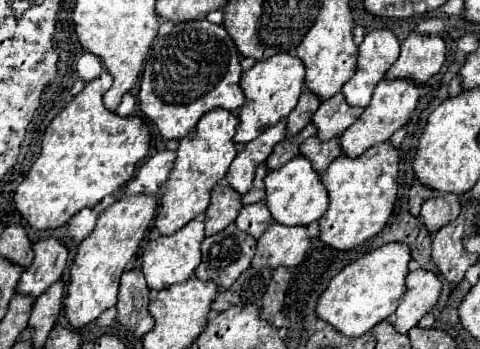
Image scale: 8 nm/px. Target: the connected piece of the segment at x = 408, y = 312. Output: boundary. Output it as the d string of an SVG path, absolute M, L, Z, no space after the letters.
M414 269L406 277L406 291L394 313L394 329L408 333L438 301L442 293L440 279L424 269Z

